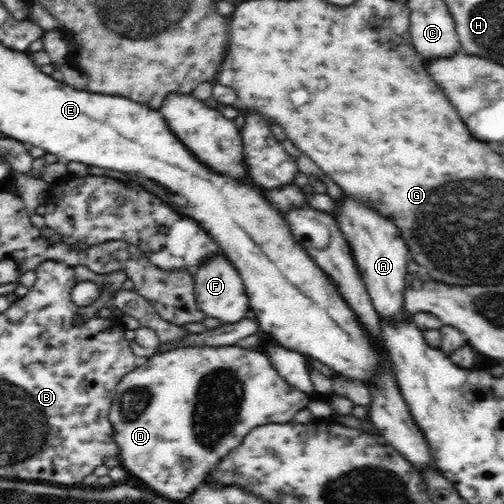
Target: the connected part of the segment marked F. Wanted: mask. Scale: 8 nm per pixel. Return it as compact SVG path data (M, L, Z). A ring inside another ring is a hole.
M222 253L210 254L202 259L202 264L193 274L195 280L195 297L206 317L219 318L221 324L235 323L245 317L249 310L249 298L239 272Z

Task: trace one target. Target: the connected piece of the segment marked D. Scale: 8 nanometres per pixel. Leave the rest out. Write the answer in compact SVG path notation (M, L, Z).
M237 345L177 346L156 352L119 380L108 418L120 446L122 468L166 498L184 498L252 428L270 422L284 424L298 410L307 408L308 402L308 394L290 386L260 349Z

